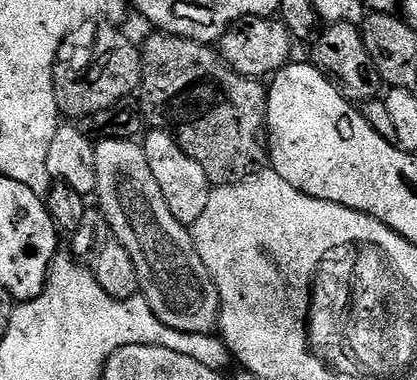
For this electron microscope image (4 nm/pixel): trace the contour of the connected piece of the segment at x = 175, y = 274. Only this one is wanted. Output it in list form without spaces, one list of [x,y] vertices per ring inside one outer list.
[[[111,139],[98,140],[93,146],[95,151],[95,179],[97,180],[96,204],[109,224],[109,232],[131,255],[135,263],[137,278],[141,284],[139,293],[155,311],[155,315],[167,327],[180,333],[213,333],[221,319],[221,300],[215,287],[215,279],[207,271],[199,251],[195,251],[193,234],[167,207],[163,199],[163,187],[151,175],[151,163],[147,163],[144,148],[136,140]]]

